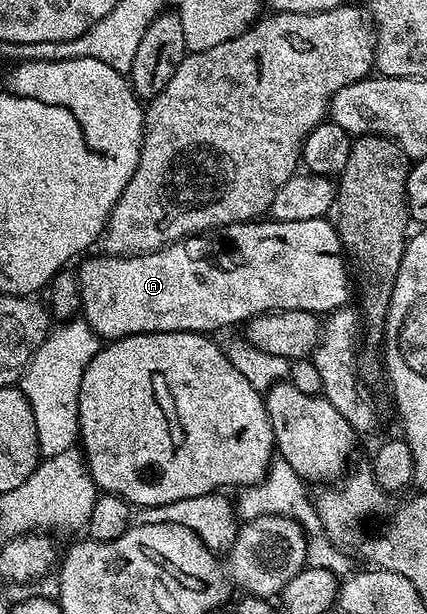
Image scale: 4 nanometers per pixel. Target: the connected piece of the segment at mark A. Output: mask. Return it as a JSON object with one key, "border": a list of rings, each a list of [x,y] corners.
{"border":[[[269,217],[264,221],[233,223],[214,230],[208,237],[194,235],[146,255],[98,253],[79,267],[80,310],[93,332],[105,341],[156,331],[214,333],[236,323],[244,325],[253,316],[268,315],[270,311],[328,313],[346,306],[351,299],[351,275],[349,279],[346,260],[337,256],[342,251],[336,226],[328,218],[279,221]]]}

